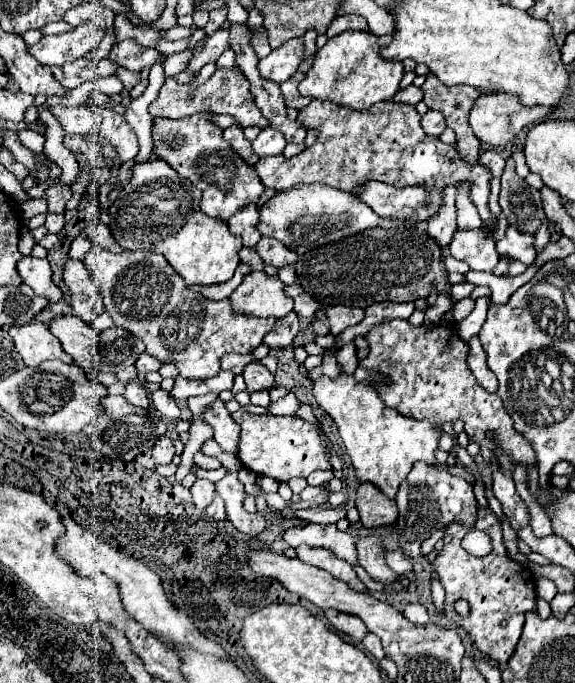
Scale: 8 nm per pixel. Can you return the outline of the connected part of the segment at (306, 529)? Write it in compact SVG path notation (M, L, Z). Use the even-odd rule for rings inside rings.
M307 524L303 528L289 528L285 530L283 540L293 548L301 544L313 548L329 548L335 556L347 560L349 564L357 564L355 540L351 534L337 530L335 524Z

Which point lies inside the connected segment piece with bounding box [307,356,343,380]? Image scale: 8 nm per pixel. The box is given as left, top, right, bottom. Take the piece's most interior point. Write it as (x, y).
(330, 368)

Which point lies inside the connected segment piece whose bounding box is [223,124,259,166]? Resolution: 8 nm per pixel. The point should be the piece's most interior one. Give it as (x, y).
(233, 135)

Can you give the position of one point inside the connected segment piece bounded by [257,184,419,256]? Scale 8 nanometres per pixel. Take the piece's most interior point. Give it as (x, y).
(310, 216)

